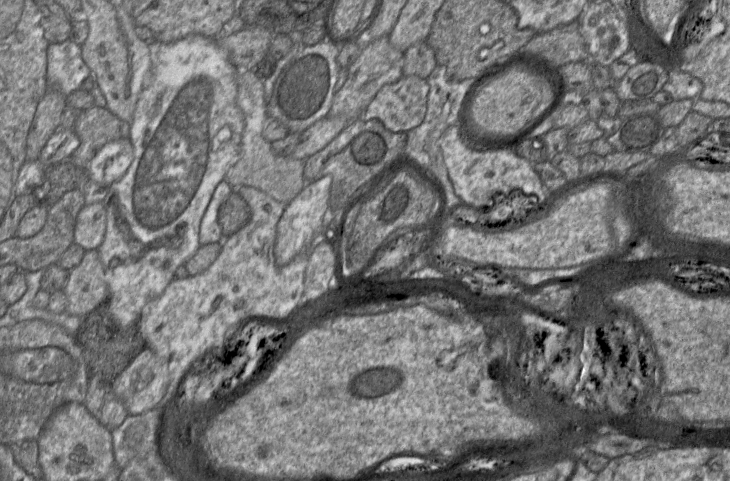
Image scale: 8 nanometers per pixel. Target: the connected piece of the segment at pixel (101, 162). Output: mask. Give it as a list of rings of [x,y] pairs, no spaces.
[[[120,137],[105,144],[90,161],[88,178],[109,187],[127,171],[133,160],[133,145],[130,138]]]

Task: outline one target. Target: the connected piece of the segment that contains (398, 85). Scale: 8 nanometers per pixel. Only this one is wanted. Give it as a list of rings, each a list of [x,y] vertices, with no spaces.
[[[416,75],[403,76],[379,90],[363,117],[379,120],[392,132],[408,132],[424,121],[428,94],[427,79]]]

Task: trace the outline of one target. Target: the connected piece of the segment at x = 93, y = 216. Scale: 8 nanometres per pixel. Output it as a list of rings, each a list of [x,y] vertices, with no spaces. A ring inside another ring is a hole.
[[[102,202],[85,204],[79,211],[75,228],[74,243],[85,251],[99,249],[106,231],[106,209]]]

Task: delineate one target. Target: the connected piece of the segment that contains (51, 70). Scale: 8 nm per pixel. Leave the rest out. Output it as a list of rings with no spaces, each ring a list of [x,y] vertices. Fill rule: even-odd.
[[[69,39],[50,43],[47,48],[48,89],[53,88],[64,96],[81,88],[83,81],[92,74],[82,58],[81,46]]]

